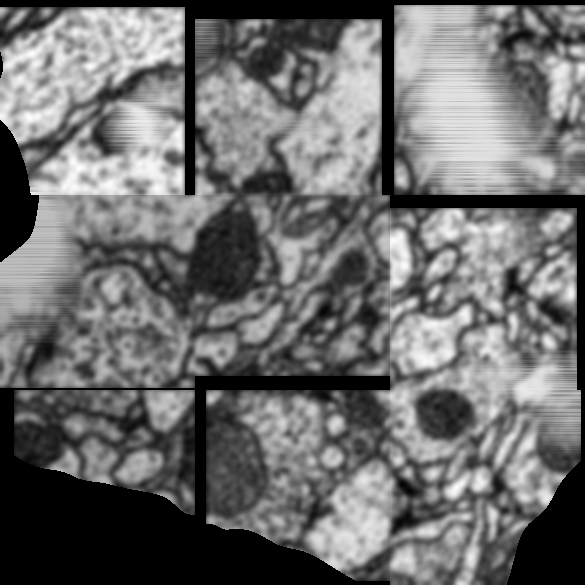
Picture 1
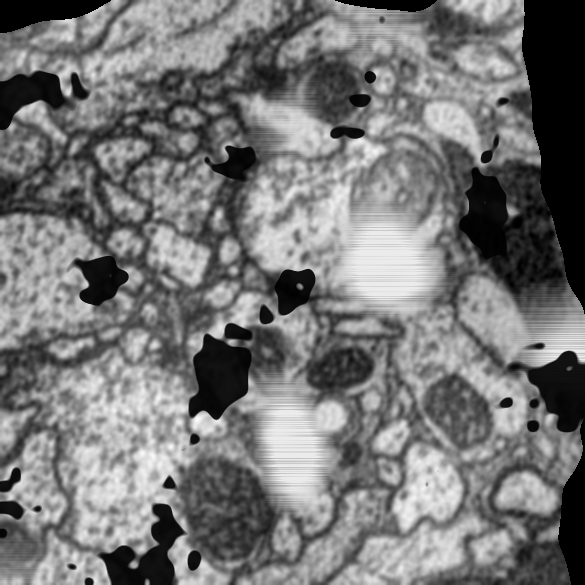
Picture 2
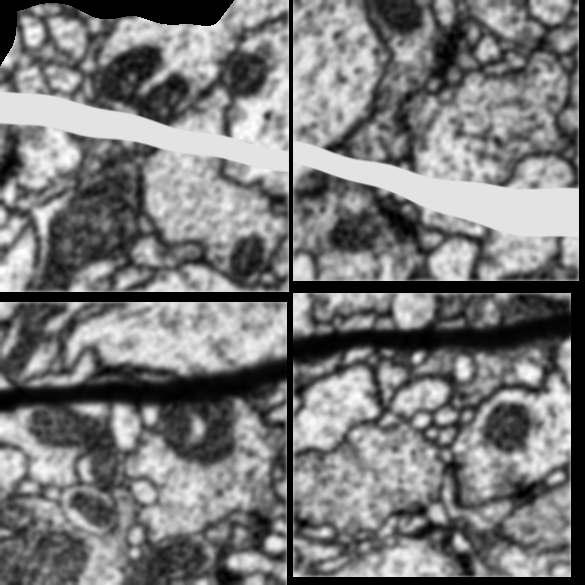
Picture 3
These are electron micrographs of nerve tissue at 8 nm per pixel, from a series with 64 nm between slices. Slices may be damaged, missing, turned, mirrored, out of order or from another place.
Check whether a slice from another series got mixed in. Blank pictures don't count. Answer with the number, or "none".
2

